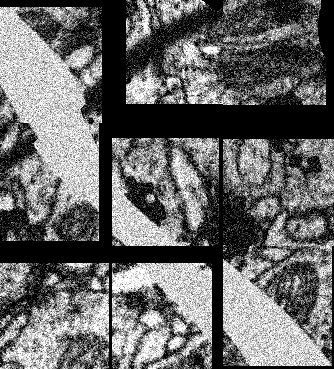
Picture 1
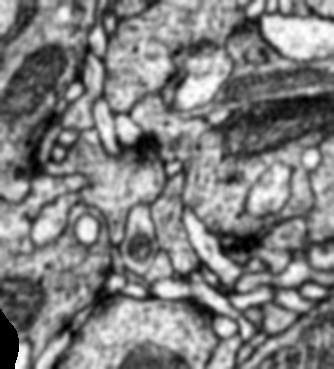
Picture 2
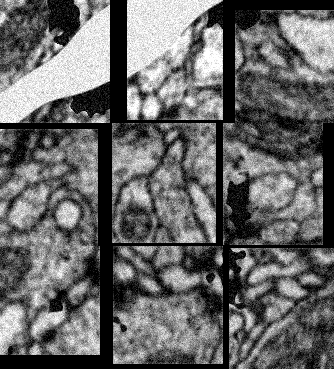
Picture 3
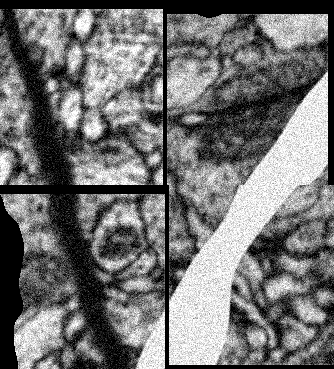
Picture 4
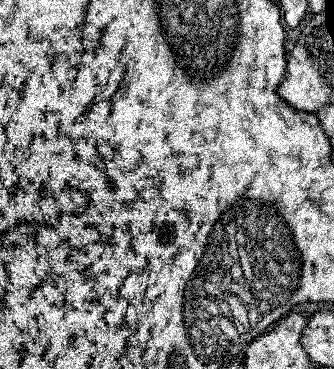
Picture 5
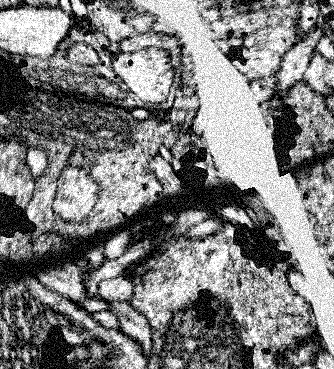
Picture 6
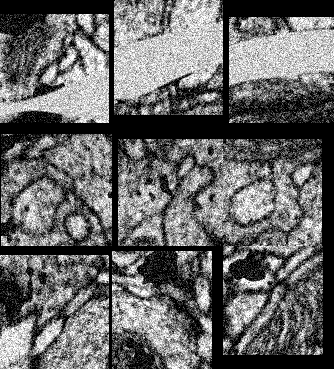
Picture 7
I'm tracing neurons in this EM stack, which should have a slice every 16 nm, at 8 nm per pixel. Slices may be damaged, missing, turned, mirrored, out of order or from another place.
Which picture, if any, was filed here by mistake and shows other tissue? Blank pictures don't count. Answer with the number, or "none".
5

